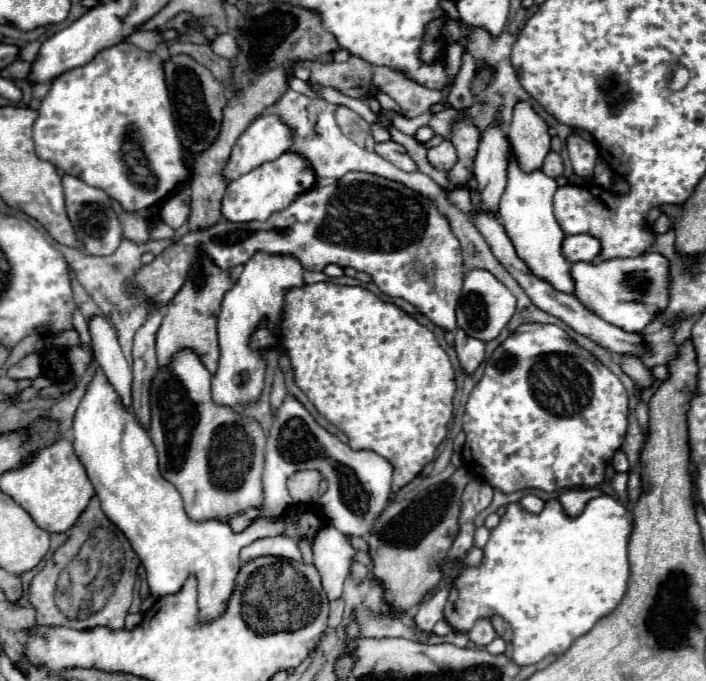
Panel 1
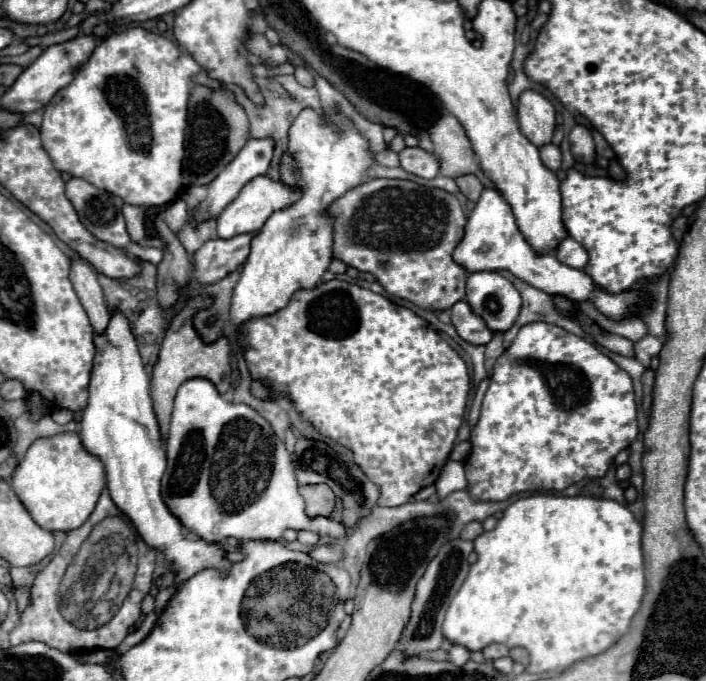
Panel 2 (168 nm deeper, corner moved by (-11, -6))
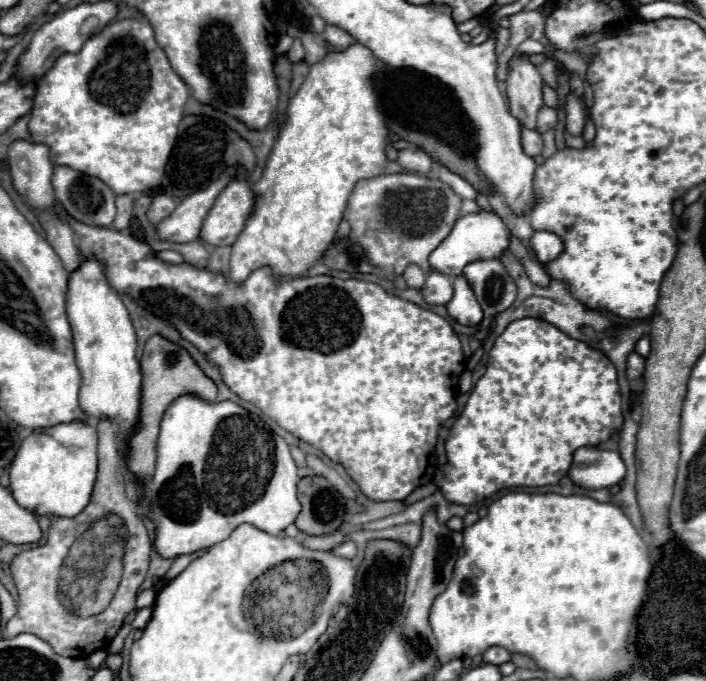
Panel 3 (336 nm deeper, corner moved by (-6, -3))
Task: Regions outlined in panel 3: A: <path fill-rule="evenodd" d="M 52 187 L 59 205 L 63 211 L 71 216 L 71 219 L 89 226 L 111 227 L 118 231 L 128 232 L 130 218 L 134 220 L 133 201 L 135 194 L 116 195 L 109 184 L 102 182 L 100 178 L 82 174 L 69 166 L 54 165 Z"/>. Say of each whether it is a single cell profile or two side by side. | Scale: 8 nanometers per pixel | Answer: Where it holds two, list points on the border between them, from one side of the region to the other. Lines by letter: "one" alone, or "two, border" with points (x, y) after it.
A: two, border (117, 195), (114, 199), (116, 210), (110, 224), (111, 226)

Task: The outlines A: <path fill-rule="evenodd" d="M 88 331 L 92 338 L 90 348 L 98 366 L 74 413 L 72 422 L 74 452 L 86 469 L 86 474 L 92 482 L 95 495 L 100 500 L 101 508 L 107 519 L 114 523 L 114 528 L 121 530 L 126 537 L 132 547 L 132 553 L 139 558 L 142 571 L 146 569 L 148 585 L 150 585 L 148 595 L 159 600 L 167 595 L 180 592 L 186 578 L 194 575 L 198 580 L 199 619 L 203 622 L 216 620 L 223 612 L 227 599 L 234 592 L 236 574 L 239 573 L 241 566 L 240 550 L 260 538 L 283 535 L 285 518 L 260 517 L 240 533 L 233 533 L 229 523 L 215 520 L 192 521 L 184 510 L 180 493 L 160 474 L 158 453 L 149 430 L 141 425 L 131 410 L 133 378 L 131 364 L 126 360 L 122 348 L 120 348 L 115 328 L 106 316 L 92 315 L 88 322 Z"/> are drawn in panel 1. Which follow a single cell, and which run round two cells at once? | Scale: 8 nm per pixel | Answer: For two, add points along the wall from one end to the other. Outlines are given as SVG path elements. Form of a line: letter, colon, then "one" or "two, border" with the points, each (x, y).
A: two, border (98, 366), (116, 391), (120, 401), (130, 408)

